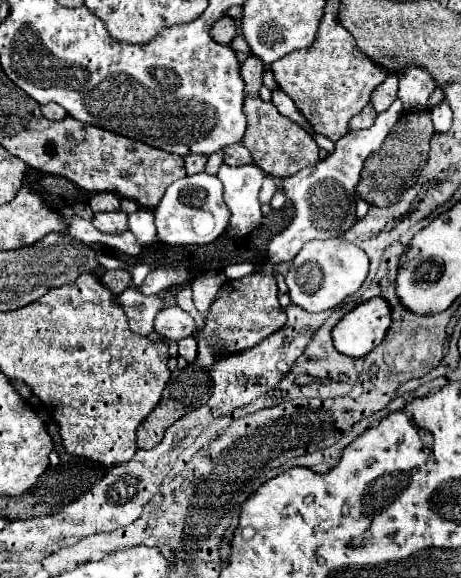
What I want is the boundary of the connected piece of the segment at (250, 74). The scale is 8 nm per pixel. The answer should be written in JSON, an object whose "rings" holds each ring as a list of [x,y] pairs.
{"rings":[[[249,56],[247,60],[239,62],[241,78],[245,82],[245,96],[259,96],[259,90],[263,88],[263,74],[267,72],[267,66],[261,64],[257,56]]]}

